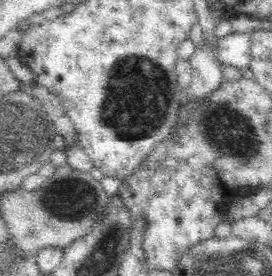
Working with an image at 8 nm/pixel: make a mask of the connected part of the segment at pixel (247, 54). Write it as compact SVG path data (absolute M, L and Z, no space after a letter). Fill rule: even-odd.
M232 32L218 39L217 45L217 56L222 65L240 69L248 69L251 66L253 54L249 33Z

